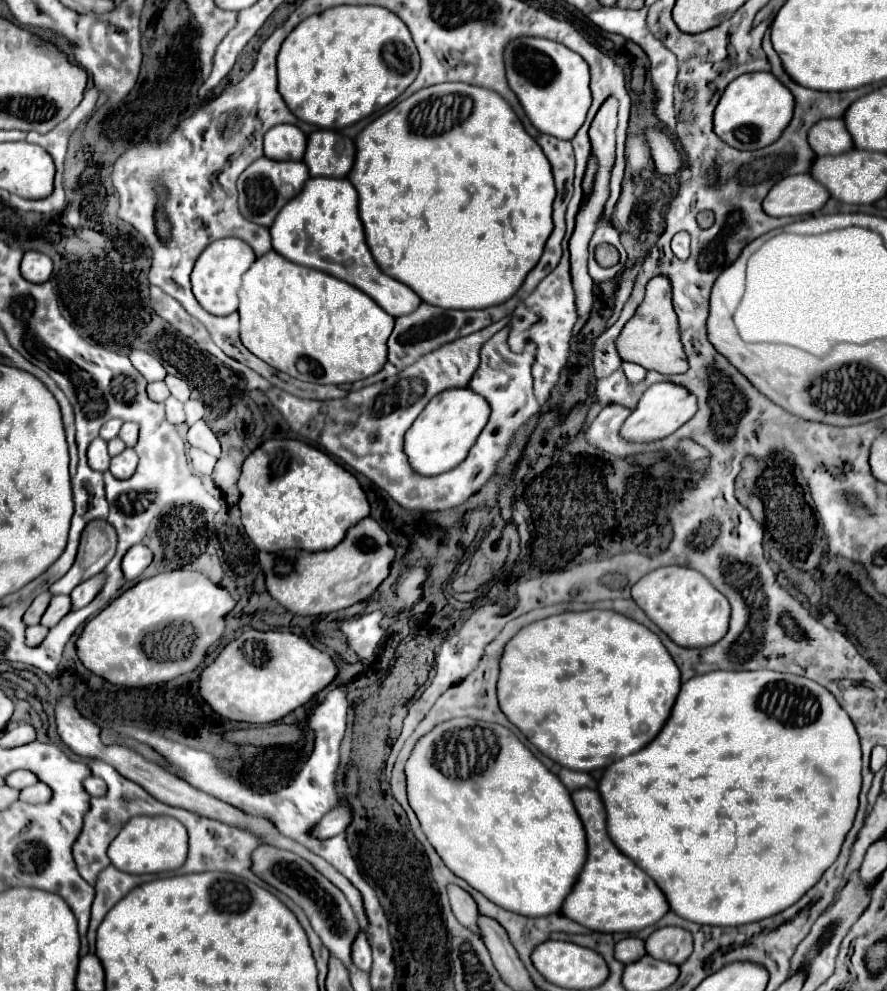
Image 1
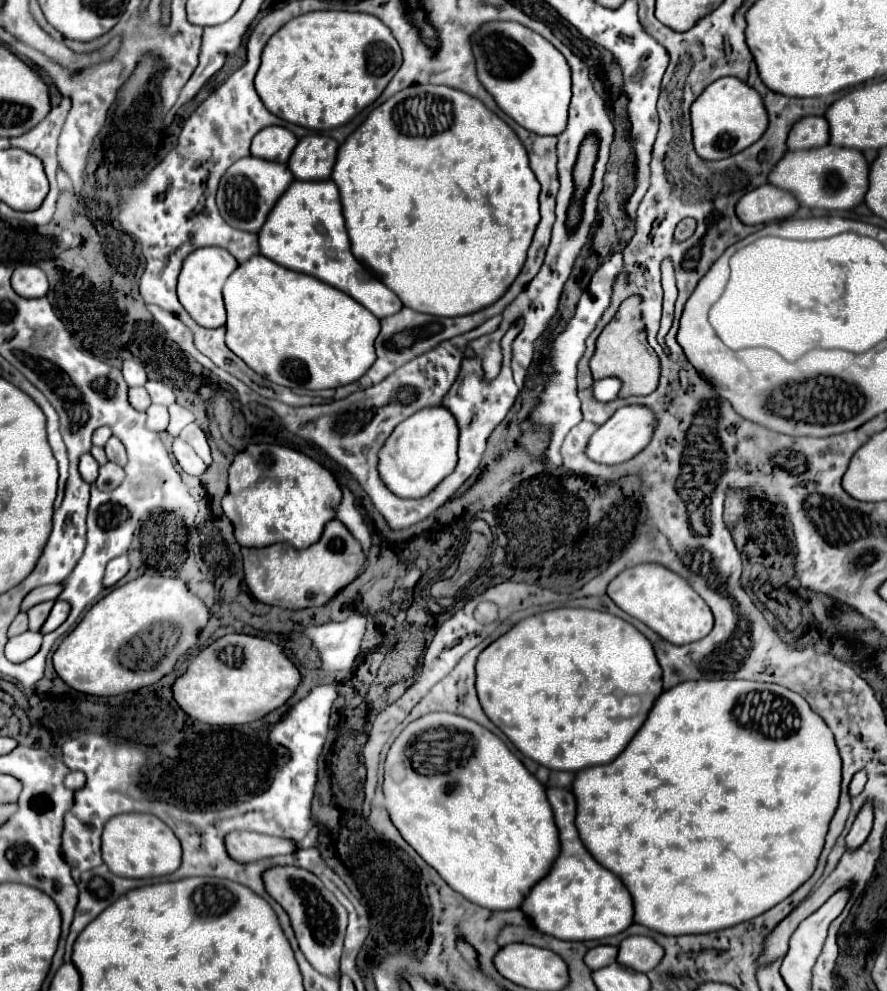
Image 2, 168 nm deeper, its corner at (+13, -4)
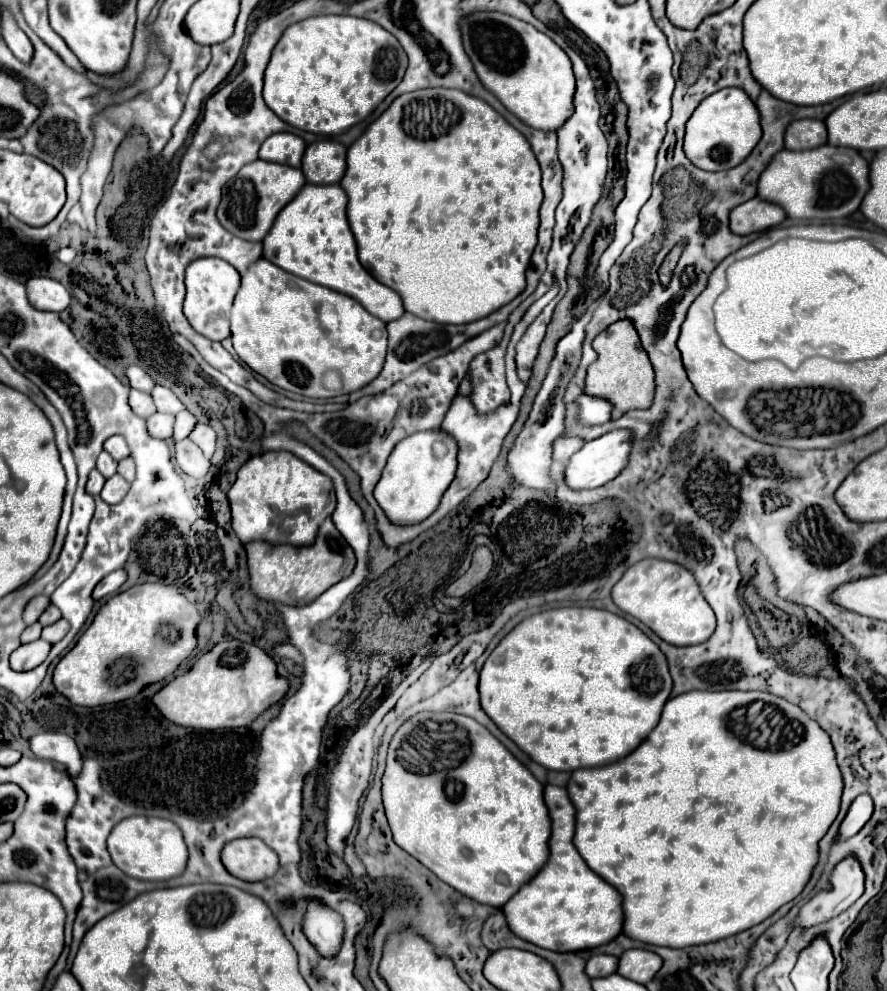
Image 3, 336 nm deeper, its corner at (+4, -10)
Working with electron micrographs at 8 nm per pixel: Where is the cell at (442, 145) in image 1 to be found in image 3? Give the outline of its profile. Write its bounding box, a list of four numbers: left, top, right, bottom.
[340,88,541,324]

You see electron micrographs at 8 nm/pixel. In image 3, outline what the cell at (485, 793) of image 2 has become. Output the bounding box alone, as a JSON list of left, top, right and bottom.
[382,712,551,908]

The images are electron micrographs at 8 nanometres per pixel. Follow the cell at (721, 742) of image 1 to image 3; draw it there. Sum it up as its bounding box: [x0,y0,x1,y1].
[566,690,842,948]

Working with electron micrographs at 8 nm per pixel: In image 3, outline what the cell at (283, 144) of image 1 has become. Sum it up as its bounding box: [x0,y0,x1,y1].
[258,132,306,168]

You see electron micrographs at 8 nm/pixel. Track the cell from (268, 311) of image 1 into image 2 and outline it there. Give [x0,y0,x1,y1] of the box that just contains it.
[223,254,381,390]

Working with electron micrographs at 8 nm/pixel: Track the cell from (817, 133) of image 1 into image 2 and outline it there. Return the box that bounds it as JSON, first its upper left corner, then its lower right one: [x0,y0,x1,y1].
[789,116,829,150]

